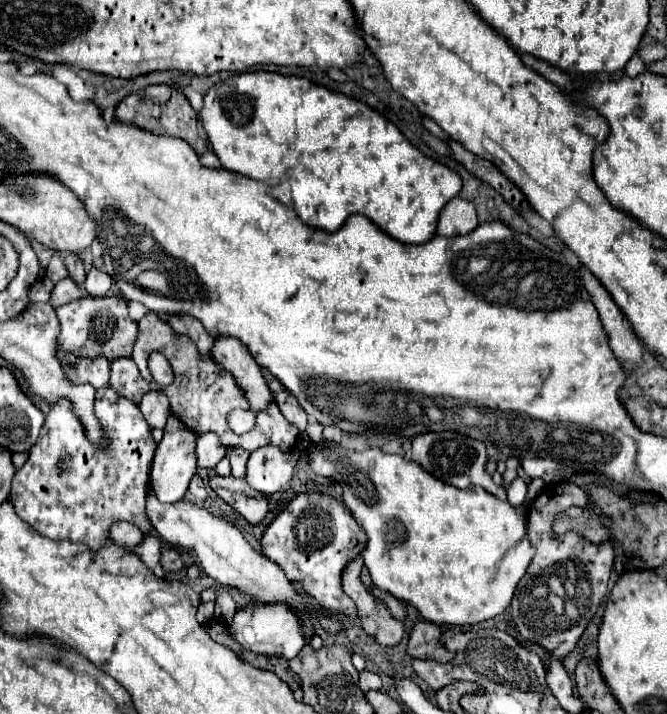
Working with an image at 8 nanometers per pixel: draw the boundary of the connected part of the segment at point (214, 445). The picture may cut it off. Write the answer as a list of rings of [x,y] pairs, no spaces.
[[[200,435],[196,443],[196,455],[200,469],[214,469],[216,463],[226,455],[226,447],[216,435]]]

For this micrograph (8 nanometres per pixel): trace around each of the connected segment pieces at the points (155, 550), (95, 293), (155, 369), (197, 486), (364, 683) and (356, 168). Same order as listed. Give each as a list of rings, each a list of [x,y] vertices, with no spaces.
[[[144,535],[144,541],[134,547],[132,551],[136,551],[138,555],[144,557],[144,563],[148,569],[152,569],[158,577],[164,577],[164,569],[160,567],[160,541],[152,535]]]
[[[96,267],[90,269],[90,273],[86,275],[86,281],[84,281],[84,287],[86,287],[88,295],[92,295],[92,297],[104,297],[104,295],[108,293],[110,285],[112,285],[110,275],[102,273],[102,271],[96,269]]]
[[[158,353],[150,355],[150,371],[152,371],[154,381],[160,385],[168,385],[174,381],[174,371],[164,355],[158,355]]]
[[[197,475],[192,478],[188,491],[190,493],[190,497],[194,497],[196,501],[200,501],[200,499],[204,499],[204,497],[206,497],[206,489],[202,479],[199,479],[196,476]]]
[[[370,671],[360,673],[360,689],[364,693],[368,693],[372,689],[380,689],[380,687],[382,687],[382,681],[380,681],[380,677],[376,673],[370,673]]]
[[[270,71],[238,73],[208,89],[198,115],[222,169],[270,185],[288,183],[292,207],[302,223],[328,233],[342,227],[350,215],[360,213],[390,237],[420,245],[434,237],[442,207],[462,189],[458,173],[422,155],[378,111],[342,93],[318,87],[304,77],[284,77]]]

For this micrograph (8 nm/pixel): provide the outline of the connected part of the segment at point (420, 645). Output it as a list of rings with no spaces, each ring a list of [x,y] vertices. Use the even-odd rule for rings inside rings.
[[[418,621],[412,625],[410,643],[408,643],[408,655],[410,657],[436,657],[436,661],[450,659],[450,653],[440,643],[440,629],[428,621]]]

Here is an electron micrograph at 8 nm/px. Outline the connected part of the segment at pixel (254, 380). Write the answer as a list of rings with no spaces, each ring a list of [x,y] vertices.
[[[216,339],[214,341],[214,361],[222,365],[238,383],[250,409],[266,409],[274,403],[274,395],[266,385],[262,369],[254,363],[252,355],[238,343],[238,339]]]

